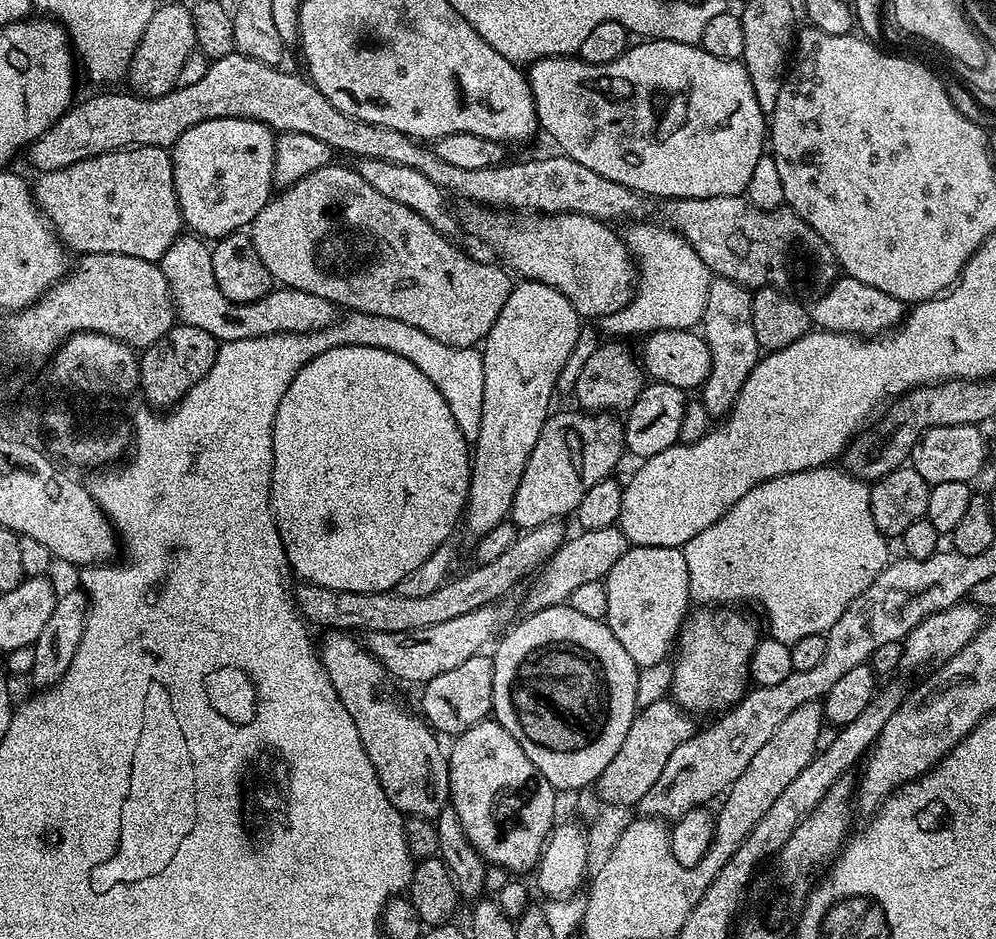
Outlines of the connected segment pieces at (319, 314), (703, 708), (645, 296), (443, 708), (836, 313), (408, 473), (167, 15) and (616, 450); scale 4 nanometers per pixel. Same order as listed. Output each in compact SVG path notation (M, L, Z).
M181 234L158 263L170 286L172 306L179 323L198 326L198 330L206 330L217 342L258 338L279 332L317 332L330 326L338 316L337 305L326 298L283 286L245 304L226 298L226 294L218 290L218 282L214 282L212 249L195 234Z
M716 606L711 610L696 611L685 616L679 629L678 643L674 648L676 664L671 665L670 696L689 714L720 714L738 704L749 691L749 668L762 633L746 613L740 612L744 610Z
M644 222L633 223L631 225L631 227L633 226L633 228L630 229L628 233L623 233L622 236L624 243L628 246L628 251L632 253L635 263L638 265L638 283L634 289L632 301L630 301L630 303L625 308L623 308L622 310L618 310L614 314L599 317L598 324L600 324L601 330L604 332L609 332L609 337L625 338L624 336L638 336L642 332L644 332L643 334L651 334L653 332L657 332L658 330L674 330L675 328L687 328L689 330L695 329L697 325L699 325L704 319L706 302L702 298L696 298L696 300L688 300L688 256L690 260L690 249L688 247L688 243L686 242L686 238L682 238L679 232L673 230L671 227L668 226L663 226L664 228L659 228L659 226L656 224L640 223Z
M481 654L466 658L462 666L454 666L454 670L438 674L438 678L430 678L421 692L424 693L420 696L419 711L428 727L440 734L445 732L448 738L461 736L466 730L470 730L470 726L492 716L494 662L491 655Z
M844 274L832 283L826 294L817 296L810 304L810 320L817 329L826 332L847 332L849 336L871 338L895 329L906 315L905 305L874 286L866 286L854 277Z
M342 346L318 354L290 382L278 410L274 414L272 435L272 513L276 529L280 532L289 569L300 575L301 581L318 586L330 586L330 590L354 590L355 592L390 592L406 574L413 573L426 562L434 550L449 543L452 527L458 524L468 503L468 483L472 477L470 444L465 440L446 398L433 389L430 378L419 375L415 368L390 350L378 350L370 346Z
M161 3L154 10L150 22L146 22L146 30L138 42L132 55L132 61L126 73L126 84L129 84L135 95L149 100L172 91L178 85L178 74L186 58L197 51L196 31L192 9L185 4Z
M573 410L574 412L556 412L549 415L548 421L542 426L542 434L538 434L538 442L534 442L534 450L526 462L526 470L522 474L522 482L518 482L518 494L514 494L511 523L517 529L527 530L534 526L542 526L542 522L550 522L568 518L575 513L578 502L598 482L609 479L616 468L616 463L626 456L624 446L624 426L615 415L607 411L591 414L589 411Z

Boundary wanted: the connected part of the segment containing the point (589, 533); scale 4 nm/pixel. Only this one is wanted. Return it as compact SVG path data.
M619 527L602 530L580 530L577 536L569 535L562 547L539 569L540 577L528 588L524 596L524 612L531 614L538 610L546 610L550 606L558 606L567 602L575 588L585 582L598 582L607 577L608 571L626 554L629 542L620 532Z

